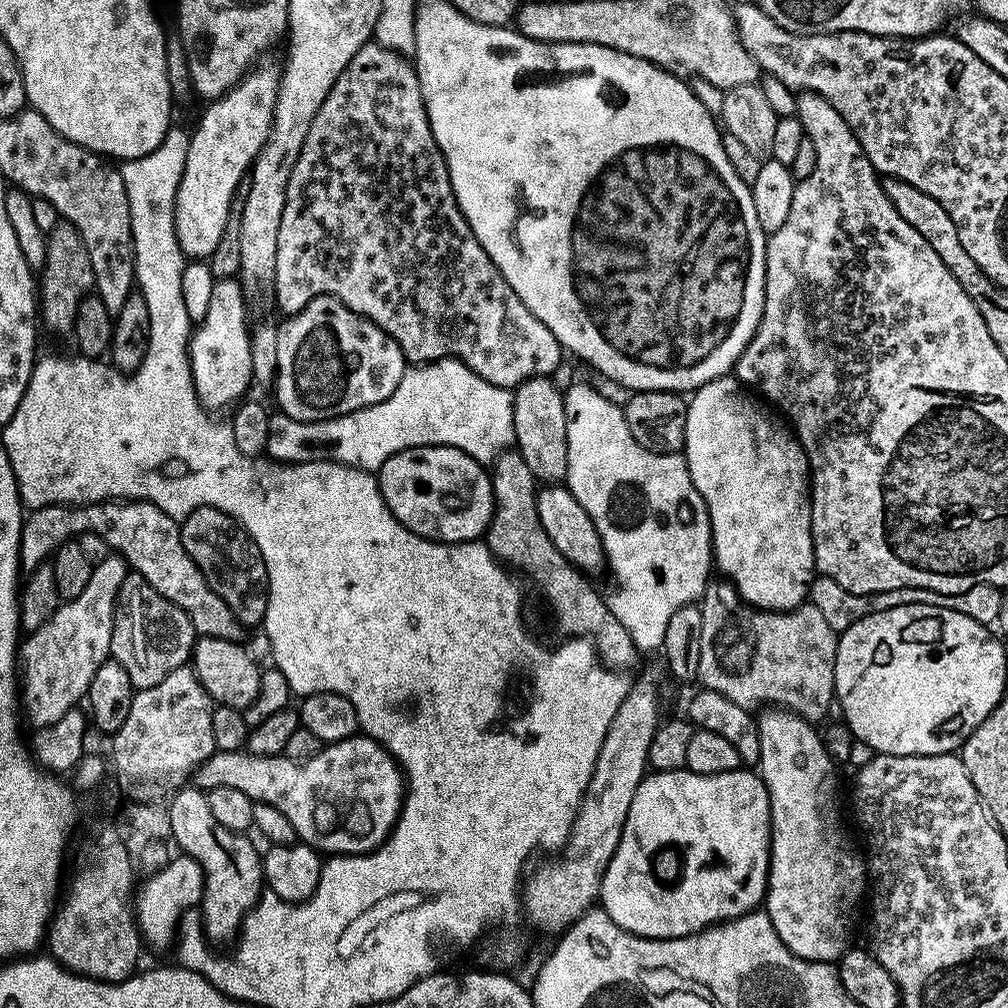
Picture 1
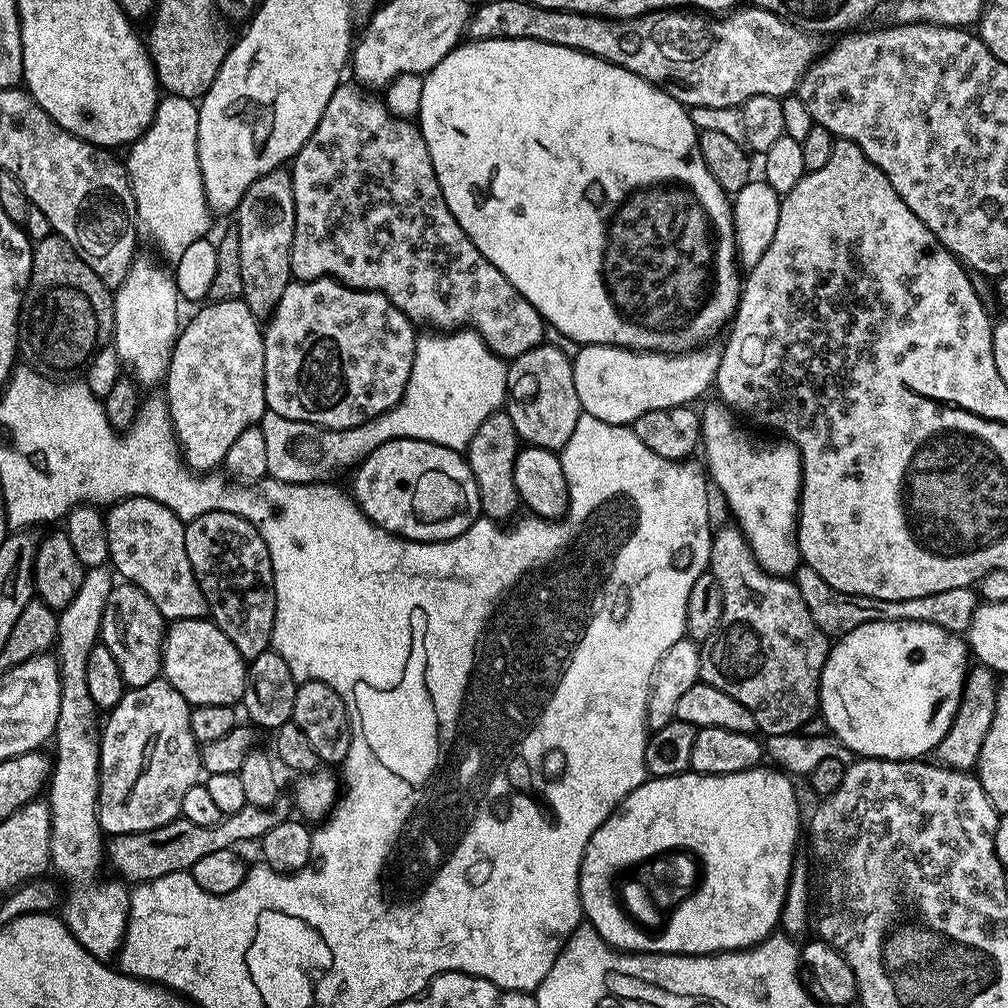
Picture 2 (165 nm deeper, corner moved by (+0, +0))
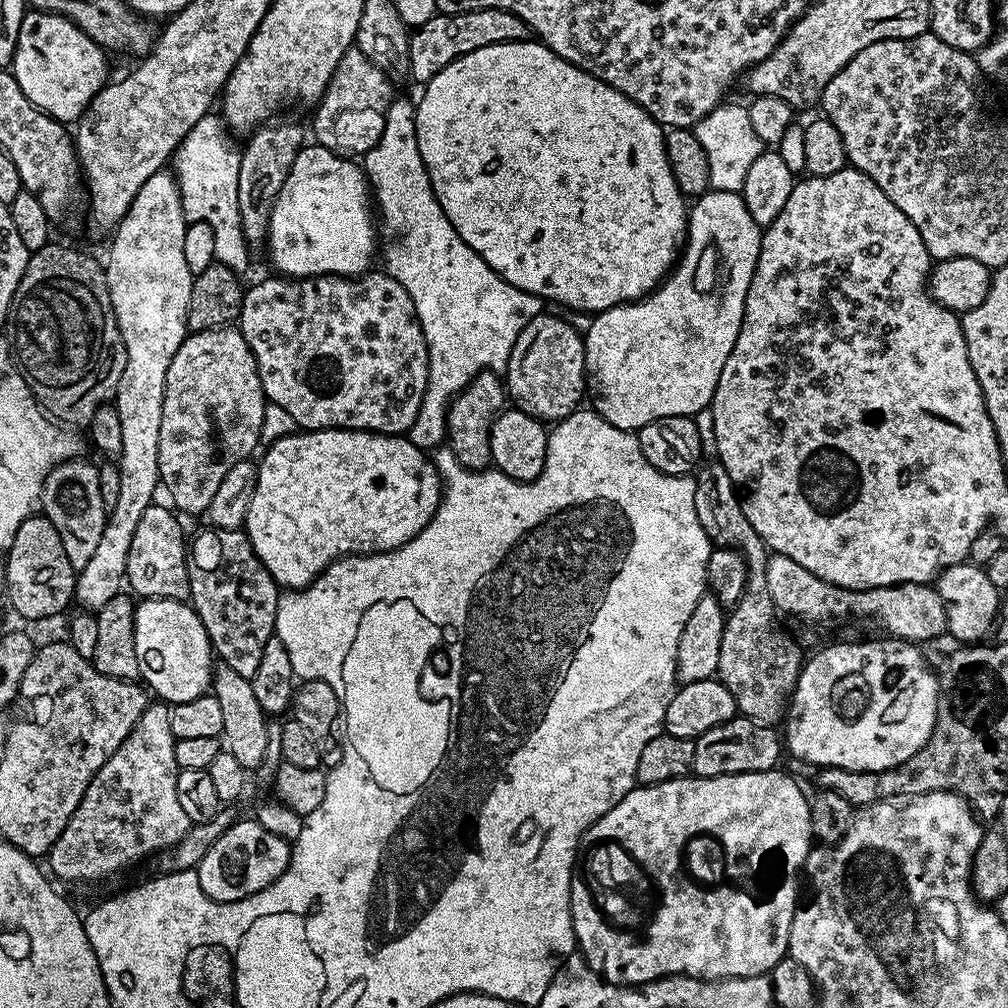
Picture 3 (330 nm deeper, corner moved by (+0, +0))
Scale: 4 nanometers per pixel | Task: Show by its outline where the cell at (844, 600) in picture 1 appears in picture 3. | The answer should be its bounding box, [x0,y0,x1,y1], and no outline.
[766,555,947,642]

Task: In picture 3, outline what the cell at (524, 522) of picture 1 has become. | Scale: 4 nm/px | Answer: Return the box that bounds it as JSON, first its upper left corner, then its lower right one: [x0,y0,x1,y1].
[446,370,505,470]

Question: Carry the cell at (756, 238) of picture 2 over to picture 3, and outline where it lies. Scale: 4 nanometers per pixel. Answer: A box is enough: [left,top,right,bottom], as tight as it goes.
[583,150,794,432]

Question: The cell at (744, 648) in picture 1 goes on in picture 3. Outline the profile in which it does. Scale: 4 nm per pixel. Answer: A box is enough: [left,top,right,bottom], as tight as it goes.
[694,462,806,726]

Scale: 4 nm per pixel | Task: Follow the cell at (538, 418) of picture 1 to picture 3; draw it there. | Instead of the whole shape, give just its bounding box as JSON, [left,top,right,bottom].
[506,314,586,422]

